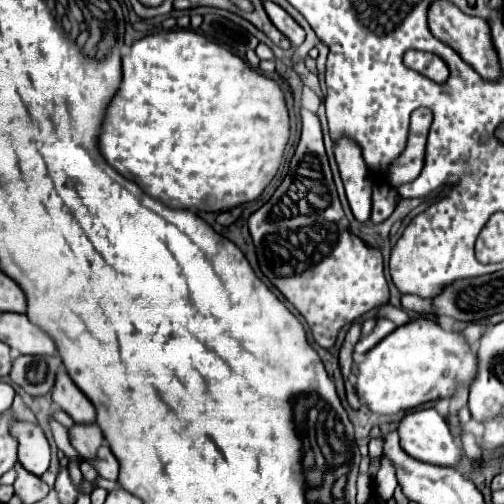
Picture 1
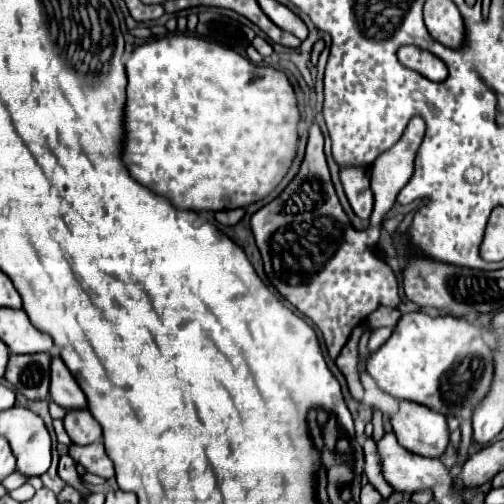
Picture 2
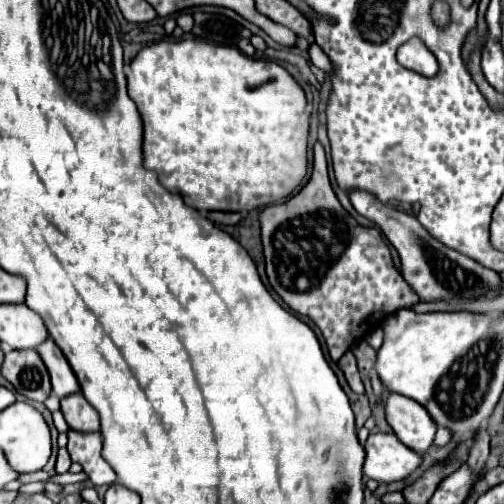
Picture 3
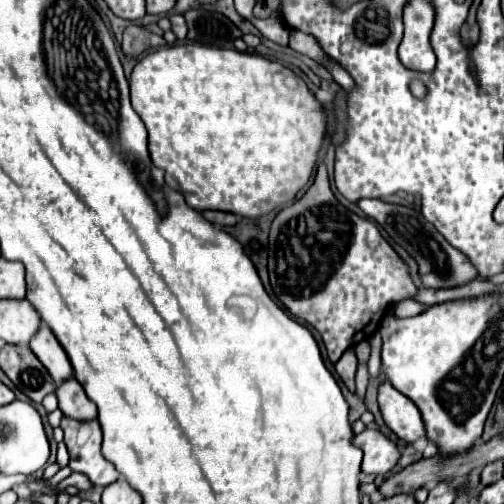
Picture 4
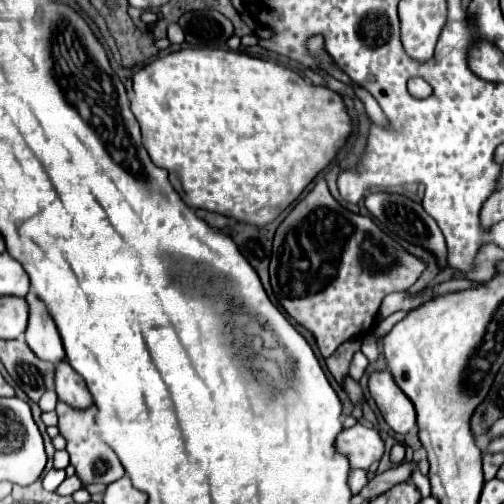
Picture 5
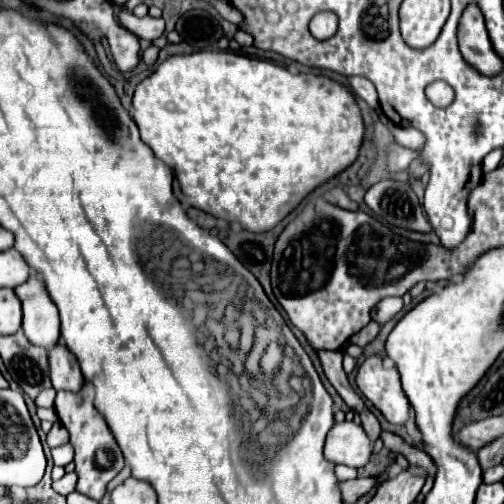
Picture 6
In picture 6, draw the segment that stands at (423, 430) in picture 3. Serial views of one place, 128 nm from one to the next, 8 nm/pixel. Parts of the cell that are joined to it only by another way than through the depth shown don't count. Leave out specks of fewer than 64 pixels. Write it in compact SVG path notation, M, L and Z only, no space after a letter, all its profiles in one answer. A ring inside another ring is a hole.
M368 356L358 368L356 384L362 396L368 398L390 424L406 424L410 418L410 404L400 386L396 368L388 368L380 356Z

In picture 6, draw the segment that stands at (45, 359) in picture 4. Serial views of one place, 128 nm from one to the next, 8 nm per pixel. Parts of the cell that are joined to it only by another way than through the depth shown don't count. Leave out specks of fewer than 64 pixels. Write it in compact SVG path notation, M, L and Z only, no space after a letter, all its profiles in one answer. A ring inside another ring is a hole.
M30 276L26 284L16 288L16 294L22 302L22 330L26 338L44 350L50 350L60 340L60 318L58 308L44 292L38 276Z

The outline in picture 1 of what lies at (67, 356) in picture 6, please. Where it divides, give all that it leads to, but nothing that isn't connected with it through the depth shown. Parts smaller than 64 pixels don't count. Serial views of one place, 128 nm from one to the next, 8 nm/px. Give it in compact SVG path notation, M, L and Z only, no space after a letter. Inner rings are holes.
M74 424L70 430L70 444L80 454L80 458L96 458L104 436L98 424Z

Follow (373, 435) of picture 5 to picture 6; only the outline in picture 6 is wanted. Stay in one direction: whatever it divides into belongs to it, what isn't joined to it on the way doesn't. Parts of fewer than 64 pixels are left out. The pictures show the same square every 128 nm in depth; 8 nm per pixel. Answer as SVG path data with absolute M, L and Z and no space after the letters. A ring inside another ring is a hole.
M336 422L328 432L324 456L334 464L362 468L372 456L372 440L362 426L354 422Z

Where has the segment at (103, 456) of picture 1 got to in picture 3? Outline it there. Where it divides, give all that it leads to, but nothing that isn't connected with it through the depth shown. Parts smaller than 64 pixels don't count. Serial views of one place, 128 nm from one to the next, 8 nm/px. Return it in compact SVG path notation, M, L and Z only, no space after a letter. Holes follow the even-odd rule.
M68 430L68 452L72 462L78 462L82 470L88 474L94 486L110 486L116 482L116 472L108 466L108 462L100 454L102 450L102 436L100 432L92 434L78 434Z

